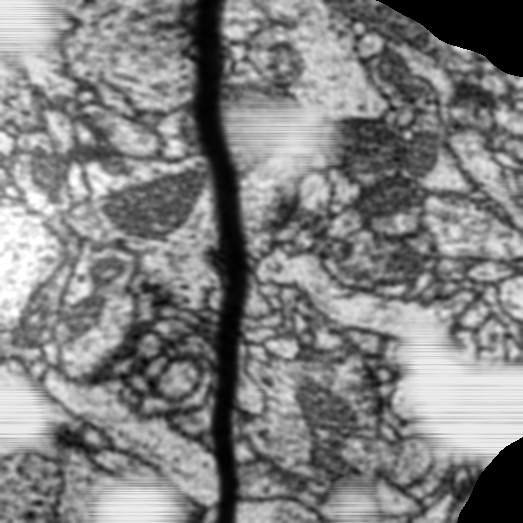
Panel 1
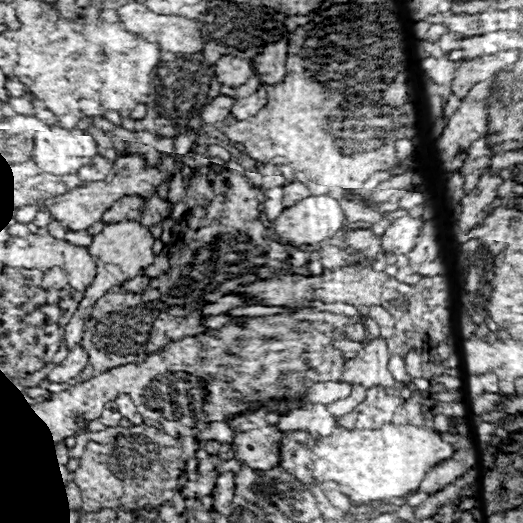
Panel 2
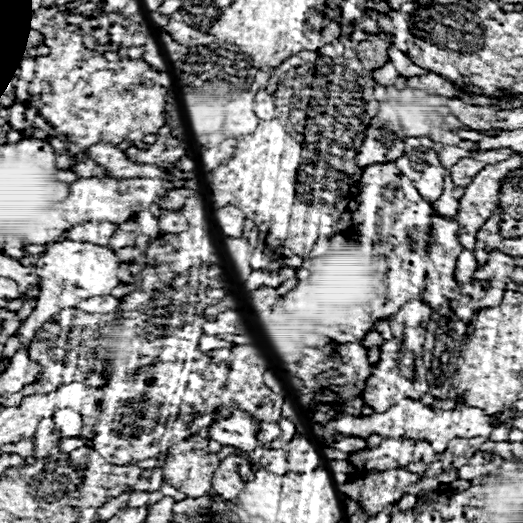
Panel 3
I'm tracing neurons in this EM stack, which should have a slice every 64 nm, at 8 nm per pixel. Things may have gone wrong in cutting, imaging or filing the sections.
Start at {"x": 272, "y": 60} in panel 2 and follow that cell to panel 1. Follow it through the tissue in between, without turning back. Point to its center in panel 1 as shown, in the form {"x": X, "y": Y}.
{"x": 313, "y": 195}

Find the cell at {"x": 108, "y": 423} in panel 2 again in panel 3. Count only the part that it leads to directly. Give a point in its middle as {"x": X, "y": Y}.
{"x": 46, "y": 441}

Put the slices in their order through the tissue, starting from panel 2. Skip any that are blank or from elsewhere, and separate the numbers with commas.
2, 3, 1

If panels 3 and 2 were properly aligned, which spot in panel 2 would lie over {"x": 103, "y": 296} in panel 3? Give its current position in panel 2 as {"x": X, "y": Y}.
{"x": 134, "y": 279}

